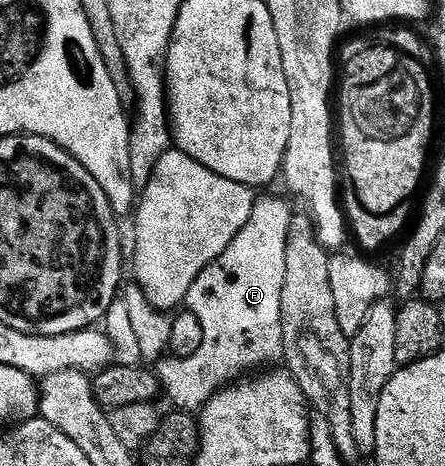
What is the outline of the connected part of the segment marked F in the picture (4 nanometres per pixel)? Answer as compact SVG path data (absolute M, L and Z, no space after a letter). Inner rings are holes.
M257 195L248 223L233 238L232 244L193 281L184 304L200 320L204 341L194 356L166 356L156 365L159 385L179 411L199 411L212 395L247 375L244 373L283 359L280 297L288 228L293 215L293 208L284 199Z

